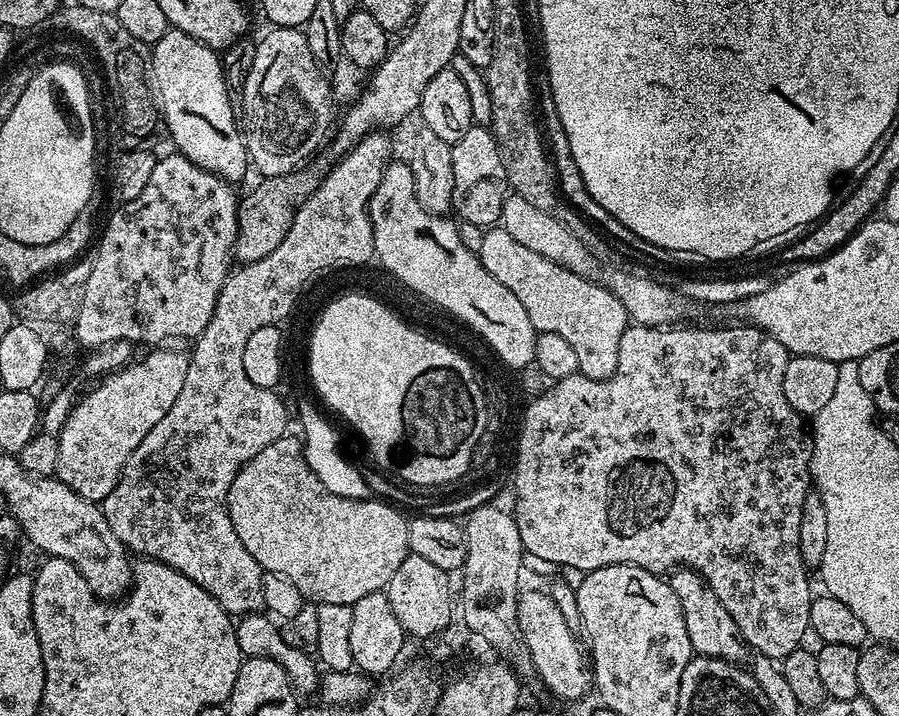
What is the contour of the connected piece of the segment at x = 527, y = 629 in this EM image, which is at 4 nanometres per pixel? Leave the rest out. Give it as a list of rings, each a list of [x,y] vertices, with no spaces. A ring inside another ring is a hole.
[[[521,591],[516,602],[516,621],[522,630],[522,638],[526,638],[530,658],[534,658],[538,680],[560,700],[580,700],[590,692],[590,664],[585,649],[582,644],[580,649],[576,641],[577,633],[566,622],[566,618],[562,618],[562,610],[558,610],[552,595],[547,591]]]

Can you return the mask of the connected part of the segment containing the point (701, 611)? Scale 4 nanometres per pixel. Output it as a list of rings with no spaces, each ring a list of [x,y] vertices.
[[[679,567],[667,573],[666,579],[682,606],[682,614],[686,618],[686,634],[690,634],[690,646],[695,655],[713,656],[719,660],[728,660],[731,664],[740,664],[749,659],[750,649],[744,643],[738,626],[734,626],[734,618],[730,618],[726,606],[722,606],[718,594],[710,590],[710,582],[706,582],[702,574],[692,568]]]

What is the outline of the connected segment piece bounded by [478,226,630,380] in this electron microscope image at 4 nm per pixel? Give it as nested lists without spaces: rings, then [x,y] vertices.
[[[493,226],[485,231],[478,255],[482,266],[486,266],[486,270],[490,270],[490,274],[494,274],[494,278],[498,278],[498,282],[502,282],[502,286],[506,286],[506,290],[510,290],[518,302],[522,302],[537,333],[558,334],[573,348],[574,355],[578,357],[579,375],[605,380],[614,374],[618,366],[618,342],[622,342],[622,334],[630,327],[630,317],[626,306],[614,298],[609,288],[605,288],[603,283],[587,280],[566,270],[566,266],[550,262],[550,258],[542,258],[542,254],[534,254],[534,250],[514,242],[514,238],[510,238],[502,226]]]

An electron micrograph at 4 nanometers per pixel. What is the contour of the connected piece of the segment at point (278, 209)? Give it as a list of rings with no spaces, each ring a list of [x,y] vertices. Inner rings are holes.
[[[317,155],[311,163],[295,172],[261,179],[259,181],[261,184],[245,200],[243,197],[239,201],[240,217],[238,218],[234,256],[240,264],[258,262],[280,245],[282,238],[286,238],[302,202],[306,202],[306,198],[328,175],[333,163],[333,157]]]

